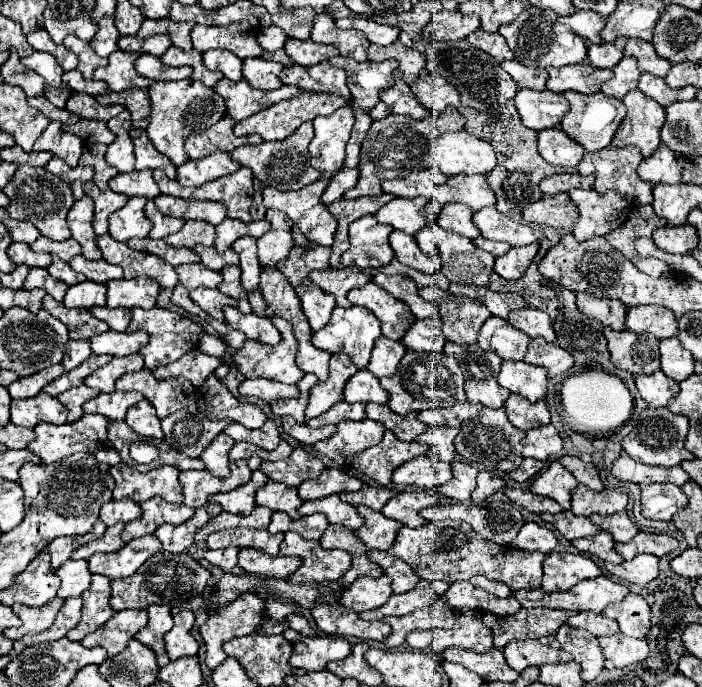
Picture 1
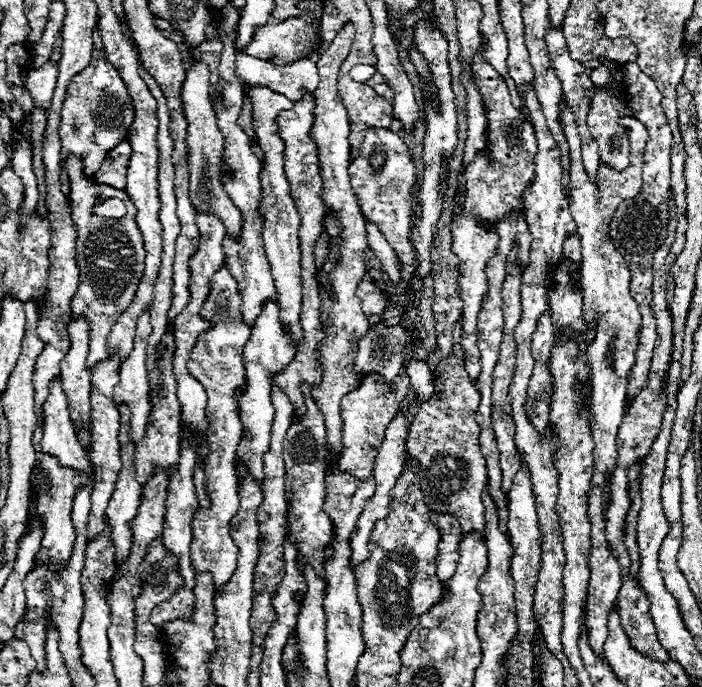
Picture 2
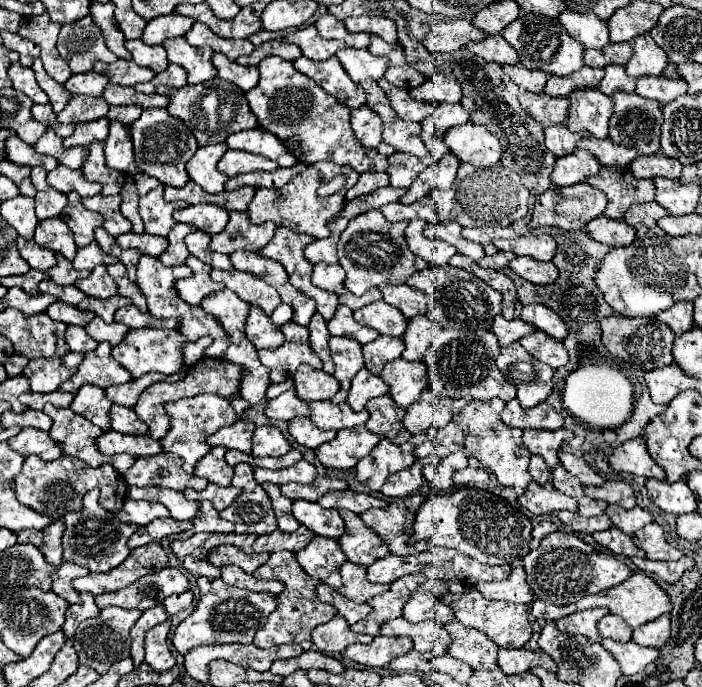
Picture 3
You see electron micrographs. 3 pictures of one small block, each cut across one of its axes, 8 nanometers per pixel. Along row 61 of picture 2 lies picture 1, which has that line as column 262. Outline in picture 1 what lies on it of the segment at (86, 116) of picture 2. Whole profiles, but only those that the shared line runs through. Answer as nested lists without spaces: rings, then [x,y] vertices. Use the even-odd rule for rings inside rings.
[[[222,78],[214,90],[224,98],[226,108],[228,108],[228,116],[232,116],[236,122],[252,116],[254,112],[268,108],[280,100],[288,100],[292,96],[296,96],[300,92],[300,88],[296,86],[282,86],[280,90],[254,90],[248,86],[246,80],[240,82],[232,82],[228,78]]]

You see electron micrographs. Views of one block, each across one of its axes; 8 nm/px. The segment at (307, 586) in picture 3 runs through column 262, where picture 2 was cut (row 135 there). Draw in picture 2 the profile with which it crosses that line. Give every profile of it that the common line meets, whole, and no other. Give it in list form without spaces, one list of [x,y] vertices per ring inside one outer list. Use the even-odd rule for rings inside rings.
[[[564,100],[560,104],[560,124],[564,128],[564,136],[568,140],[570,150],[570,212],[578,226],[578,236],[582,240],[582,288],[584,288],[584,316],[590,322],[598,320],[598,332],[596,340],[588,348],[588,366],[590,366],[590,428],[594,438],[594,472],[590,478],[590,490],[588,490],[588,518],[590,518],[590,550],[588,550],[588,562],[590,562],[590,592],[588,592],[588,616],[586,616],[586,628],[588,628],[588,642],[590,648],[596,650],[596,654],[604,660],[602,644],[606,642],[608,634],[608,616],[615,609],[618,592],[622,585],[620,566],[616,556],[610,552],[606,534],[604,534],[604,506],[602,506],[602,484],[604,474],[612,472],[616,468],[616,434],[618,426],[624,418],[624,402],[626,402],[626,388],[628,388],[628,376],[632,366],[636,364],[636,348],[638,348],[638,336],[640,336],[640,312],[638,306],[630,294],[630,268],[626,260],[616,250],[608,226],[616,212],[616,206],[622,200],[634,198],[642,188],[642,160],[644,160],[644,148],[648,140],[648,130],[642,122],[636,118],[620,118],[620,126],[624,128],[628,140],[630,140],[630,164],[624,170],[614,170],[608,164],[600,162],[596,180],[590,182],[586,176],[582,158],[580,158],[580,136],[574,122],[574,116]],[[610,358],[610,362],[606,362]],[[612,578],[612,580],[610,580]],[[592,586],[600,588],[592,596]],[[612,586],[612,588],[608,588]],[[612,590],[612,592],[604,592]],[[600,594],[600,596],[598,596]]]

